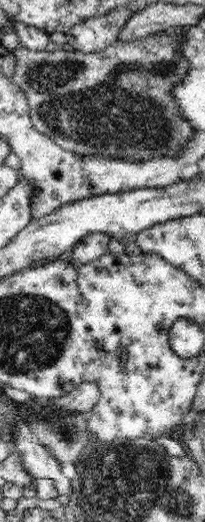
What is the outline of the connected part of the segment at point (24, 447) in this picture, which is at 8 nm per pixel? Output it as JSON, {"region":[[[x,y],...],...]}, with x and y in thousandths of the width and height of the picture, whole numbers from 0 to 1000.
{"region":[[[112,828],[93,862],[112,866],[112,883],[151,910],[180,916],[254,918],[283,948],[351,946],[346,920],[302,904],[278,883],[278,870],[259,858],[239,858],[239,851],[215,851],[180,835],[132,835],[132,828]]]}

